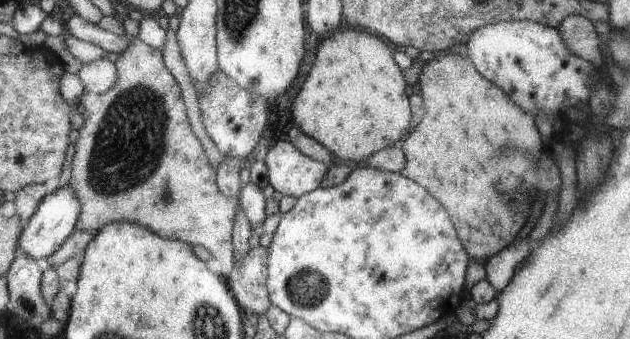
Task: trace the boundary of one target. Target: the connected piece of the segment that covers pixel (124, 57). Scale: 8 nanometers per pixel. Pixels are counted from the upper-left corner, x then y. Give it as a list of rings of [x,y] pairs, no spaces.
[[[130,36],[129,40],[128,48],[120,54],[116,61],[117,71],[119,72],[117,84],[100,96],[100,109],[94,114],[87,114],[86,124],[79,130],[79,137],[76,141],[77,151],[73,162],[73,177],[70,182],[83,204],[81,218],[78,221],[76,231],[86,231],[89,228],[99,231],[112,221],[132,221],[133,223],[150,227],[155,233],[167,239],[186,241],[194,247],[200,245],[208,249],[216,258],[220,258],[220,262],[224,262],[224,266],[228,266],[228,270],[230,270],[228,274],[230,275],[235,268],[236,262],[234,260],[234,244],[232,244],[234,218],[236,218],[236,214],[240,212],[240,209],[244,211],[241,206],[241,199],[239,197],[226,196],[226,193],[223,193],[218,186],[217,169],[214,169],[214,166],[210,164],[210,158],[208,158],[208,154],[204,150],[204,144],[200,142],[200,138],[192,130],[190,118],[186,114],[186,102],[184,102],[182,88],[180,88],[178,80],[174,78],[174,74],[164,64],[162,49],[146,44],[140,39],[140,36]]]

